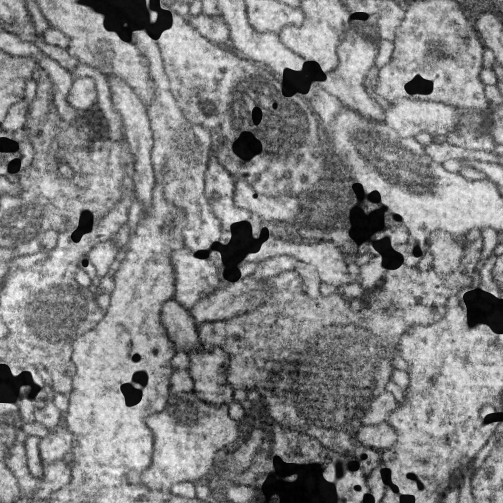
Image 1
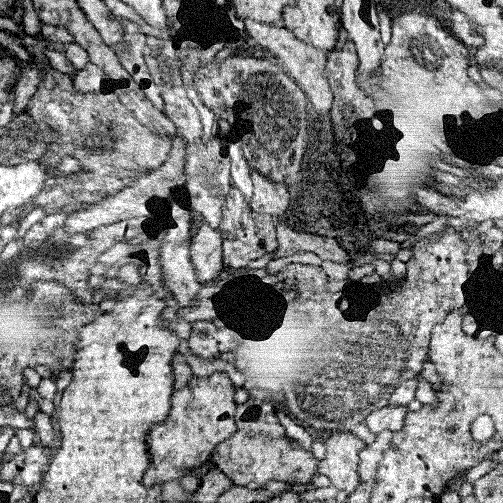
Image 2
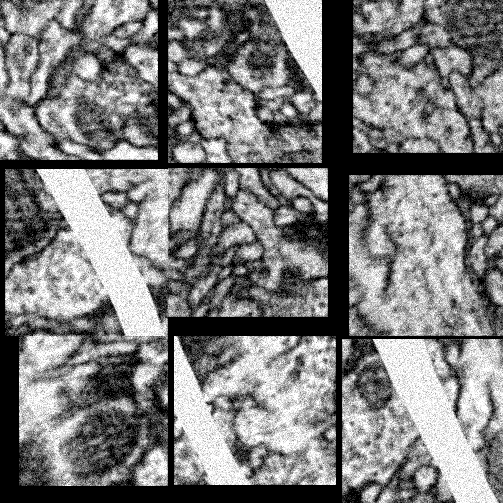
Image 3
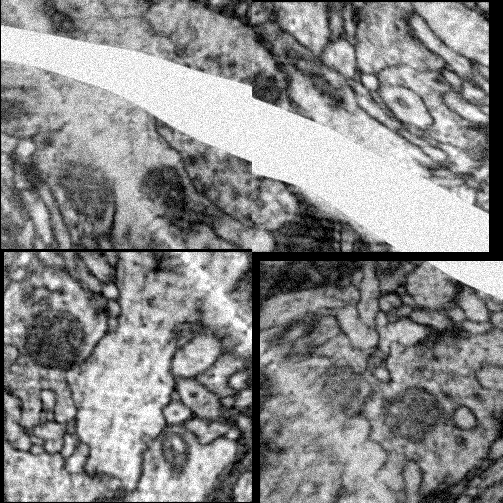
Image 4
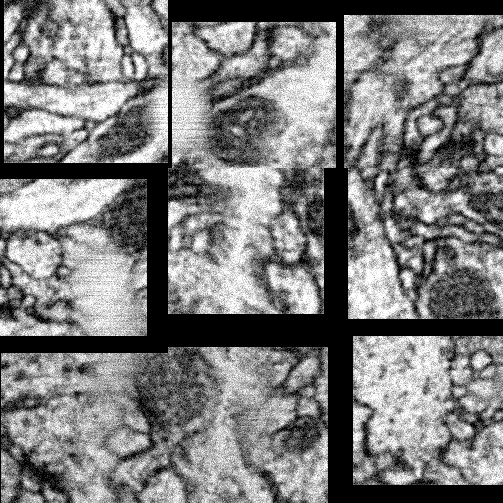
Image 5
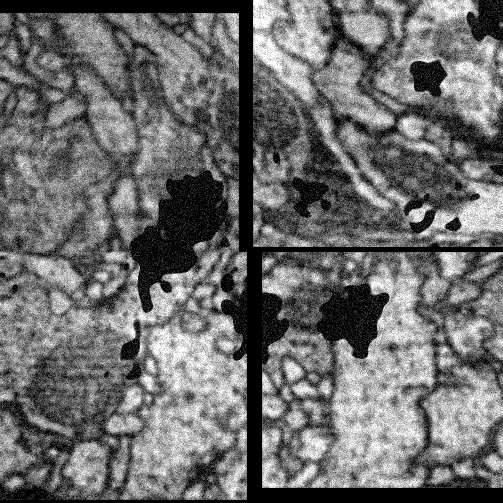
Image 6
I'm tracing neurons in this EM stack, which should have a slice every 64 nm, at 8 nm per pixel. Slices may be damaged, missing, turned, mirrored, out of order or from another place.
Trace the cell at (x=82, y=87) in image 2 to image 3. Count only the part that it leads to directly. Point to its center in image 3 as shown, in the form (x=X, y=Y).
(x=85, y=67)

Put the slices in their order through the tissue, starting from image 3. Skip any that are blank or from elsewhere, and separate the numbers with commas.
3, 2, 6, 1, 5, 4

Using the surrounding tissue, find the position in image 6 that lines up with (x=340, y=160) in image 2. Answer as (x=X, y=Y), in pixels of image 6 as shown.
(x=343, y=164)

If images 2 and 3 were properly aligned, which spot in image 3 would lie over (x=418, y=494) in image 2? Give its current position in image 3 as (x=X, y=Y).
(x=424, y=139)

